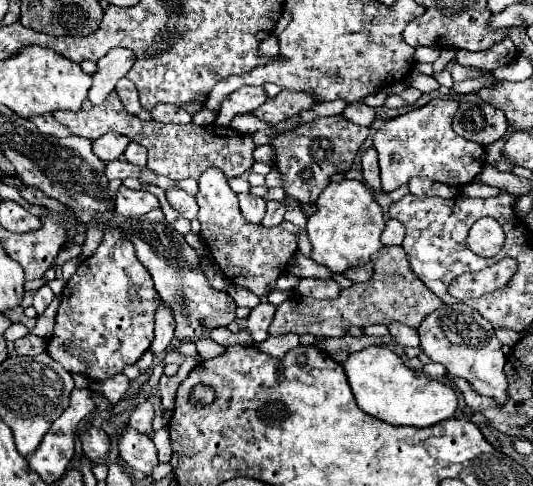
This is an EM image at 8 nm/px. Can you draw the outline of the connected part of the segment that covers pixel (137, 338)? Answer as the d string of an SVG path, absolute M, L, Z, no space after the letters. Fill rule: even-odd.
M119 187L117 205L99 249L85 259L77 273L67 281L53 335L47 339L47 353L69 369L71 375L83 375L89 381L99 383L123 373L127 365L137 363L137 359L149 349L159 293L149 271L137 259L133 243L125 237L121 223L159 207L159 199L153 193Z

